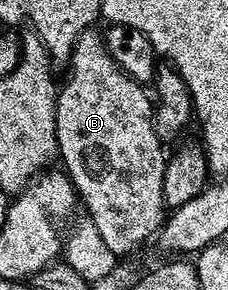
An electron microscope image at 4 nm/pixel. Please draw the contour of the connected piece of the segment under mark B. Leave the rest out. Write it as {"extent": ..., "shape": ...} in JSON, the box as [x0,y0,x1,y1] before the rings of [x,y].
{"extent":[55,27,167,255],"shape":[[[90,27],[82,31],[77,37],[77,41],[73,44],[73,53],[67,62],[69,74],[65,77],[65,82],[60,82],[57,90],[57,106],[55,107],[55,135],[57,136],[57,152],[59,161],[62,161],[64,172],[67,174],[69,182],[73,184],[73,188],[77,191],[80,204],[85,205],[88,220],[95,223],[95,228],[99,231],[103,243],[107,243],[107,247],[111,247],[111,251],[118,255],[124,255],[128,249],[137,249],[145,240],[152,238],[154,234],[160,230],[166,216],[167,206],[163,199],[163,175],[165,174],[165,163],[167,153],[164,153],[163,142],[157,137],[157,132],[153,126],[154,102],[151,100],[150,94],[147,92],[146,86],[142,82],[135,80],[131,75],[127,75],[119,67],[119,63],[109,53],[109,46],[106,38],[97,34],[96,28]]]}

